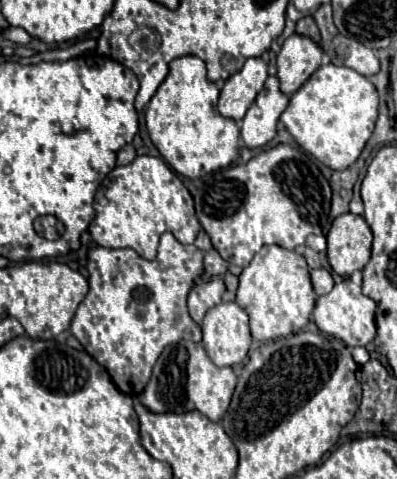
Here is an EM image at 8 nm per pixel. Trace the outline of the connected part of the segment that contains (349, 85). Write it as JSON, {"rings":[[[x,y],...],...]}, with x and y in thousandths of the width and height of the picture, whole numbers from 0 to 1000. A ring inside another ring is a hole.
{"rings":[[[839,132],[809,136],[733,198],[728,223],[708,236],[708,257],[773,319],[834,353],[874,353],[909,324],[950,253],[955,198],[945,177],[909,152]]]}

